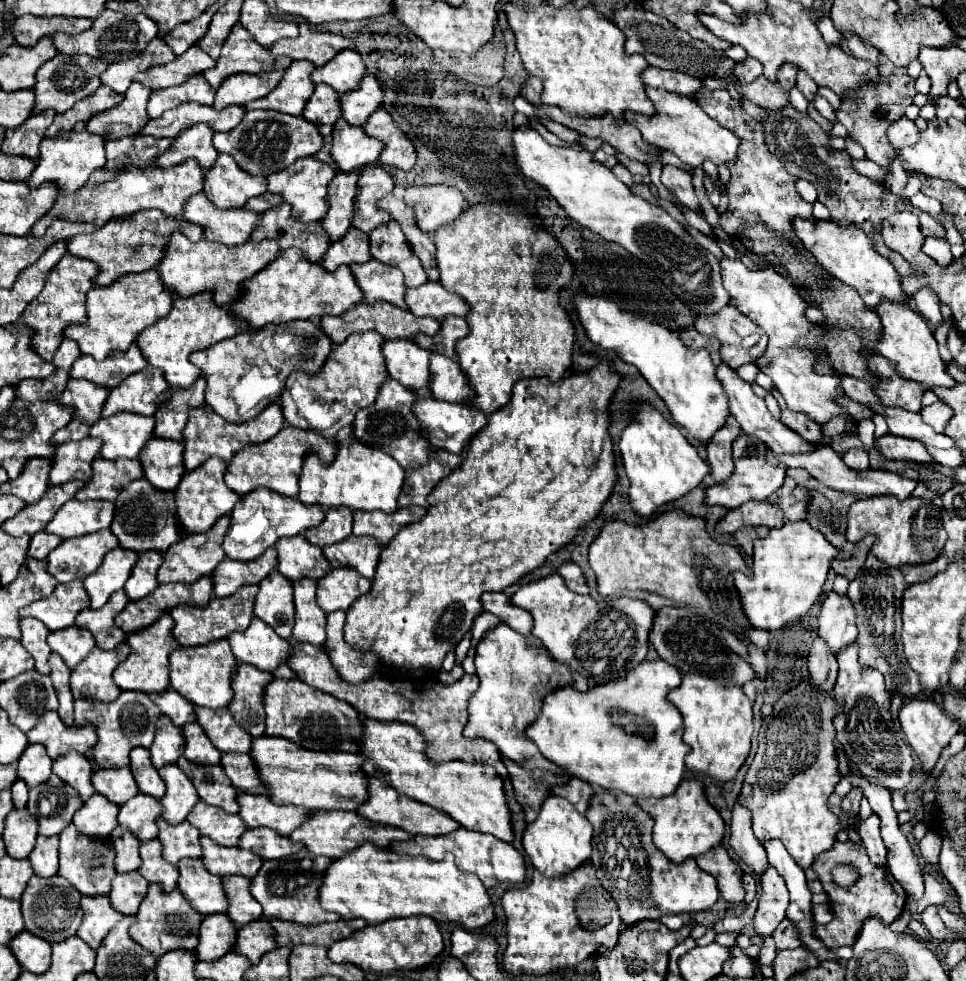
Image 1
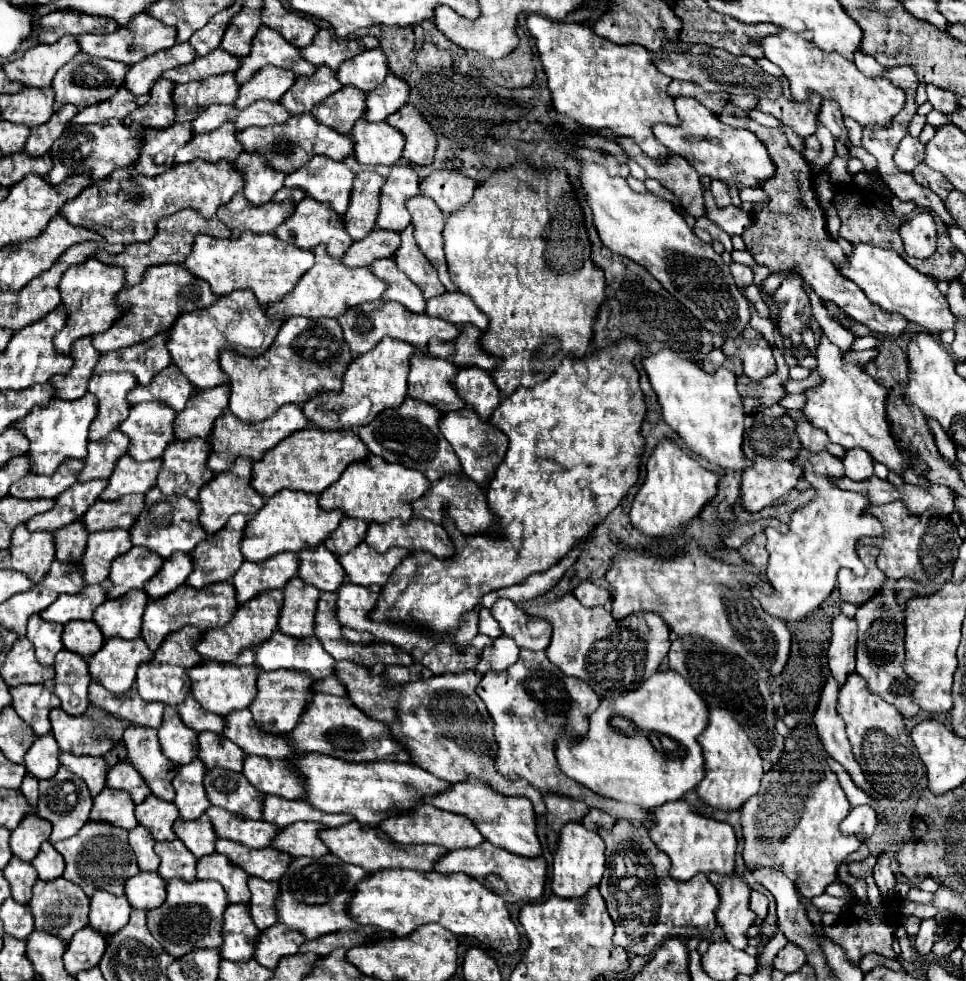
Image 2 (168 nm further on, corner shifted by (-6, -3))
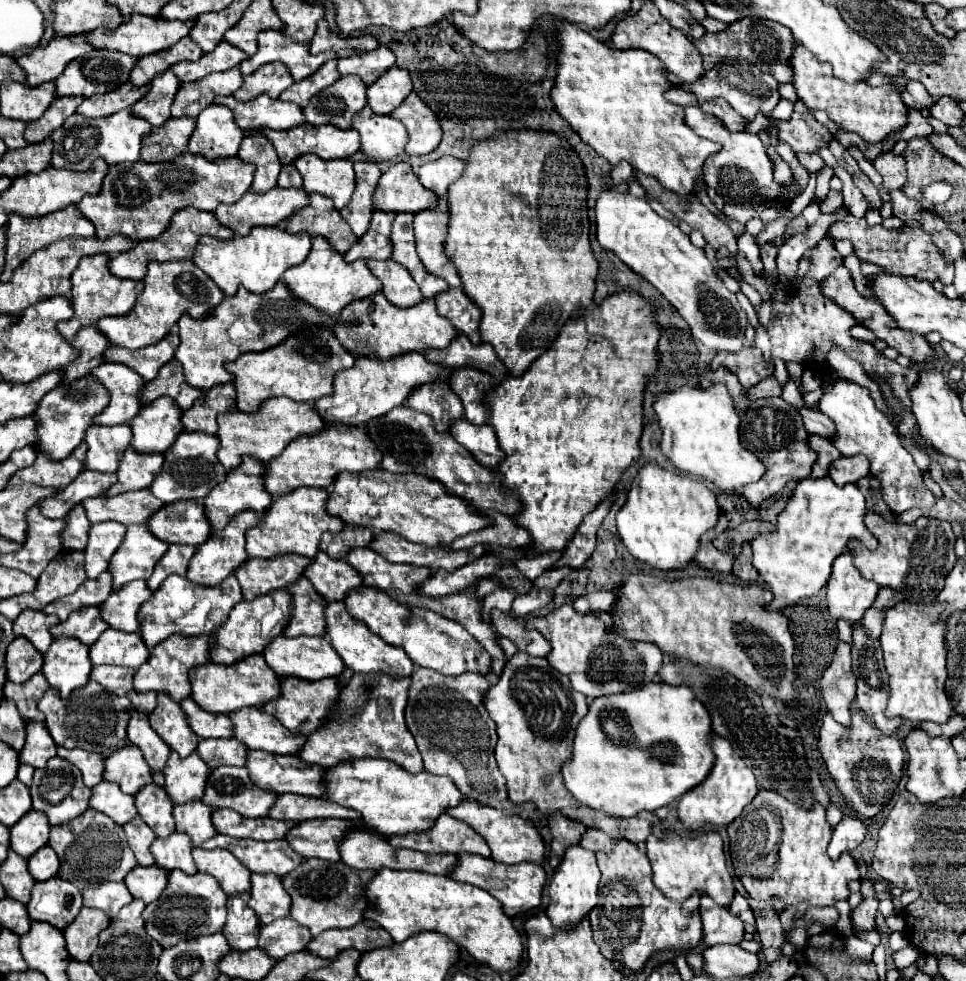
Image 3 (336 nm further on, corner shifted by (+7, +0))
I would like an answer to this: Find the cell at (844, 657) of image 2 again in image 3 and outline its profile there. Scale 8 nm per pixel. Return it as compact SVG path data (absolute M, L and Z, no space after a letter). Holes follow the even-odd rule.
M838 639L834 659L820 679L820 689L826 701L828 711L842 725L850 725L850 703L856 693L854 675L852 675L852 657L850 645Z

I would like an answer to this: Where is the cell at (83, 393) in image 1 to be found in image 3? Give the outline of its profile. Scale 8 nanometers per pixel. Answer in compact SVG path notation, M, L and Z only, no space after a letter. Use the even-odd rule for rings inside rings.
M102 363L98 369L94 369L94 379L108 389L110 393L110 403L108 407L102 409L94 417L96 425L120 425L120 423L130 423L134 413L140 409L138 393L144 385L142 377L134 373L126 365L106 365Z

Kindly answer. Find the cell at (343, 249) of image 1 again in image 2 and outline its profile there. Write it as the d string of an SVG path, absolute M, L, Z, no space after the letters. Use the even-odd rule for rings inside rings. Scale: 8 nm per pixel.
M375 228L367 238L353 242L341 262L349 268L371 266L379 258L391 258L395 254L395 248L399 248L399 234Z

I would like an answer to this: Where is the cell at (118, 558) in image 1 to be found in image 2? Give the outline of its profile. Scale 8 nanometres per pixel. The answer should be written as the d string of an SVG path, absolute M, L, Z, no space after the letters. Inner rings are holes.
M133 546L127 554L113 560L109 574L113 588L109 590L107 598L113 600L125 596L129 590L141 590L145 582L159 572L163 562L165 560L157 552L151 552L149 548Z

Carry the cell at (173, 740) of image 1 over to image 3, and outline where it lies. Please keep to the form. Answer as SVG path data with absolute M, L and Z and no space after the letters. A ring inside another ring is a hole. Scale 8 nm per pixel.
M158 693L156 709L150 713L150 727L180 757L188 757L198 745L198 735L188 727L180 705L176 701L170 701L166 693Z

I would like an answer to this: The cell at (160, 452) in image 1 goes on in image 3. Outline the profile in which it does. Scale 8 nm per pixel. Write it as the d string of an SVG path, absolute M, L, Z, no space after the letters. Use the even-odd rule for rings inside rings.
M182 431L178 439L172 443L172 447L164 453L162 471L168 477L154 477L154 483L148 489L164 503L206 497L206 493L214 485L218 485L218 481L224 481L226 475L226 469L222 469L220 461L216 459L216 451L218 451L218 437L206 433Z

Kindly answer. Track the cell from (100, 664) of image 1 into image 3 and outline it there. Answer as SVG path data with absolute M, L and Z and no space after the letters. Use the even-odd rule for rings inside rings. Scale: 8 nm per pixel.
M106 629L94 645L90 645L92 665L120 665L136 671L148 659L148 649L138 633L122 633Z

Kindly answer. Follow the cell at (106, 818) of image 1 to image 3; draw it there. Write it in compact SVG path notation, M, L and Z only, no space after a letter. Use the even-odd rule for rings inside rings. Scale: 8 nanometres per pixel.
M106 781L92 787L90 807L108 815L118 825L126 825L138 815L134 807L134 799L130 795L124 795L116 785L106 783Z

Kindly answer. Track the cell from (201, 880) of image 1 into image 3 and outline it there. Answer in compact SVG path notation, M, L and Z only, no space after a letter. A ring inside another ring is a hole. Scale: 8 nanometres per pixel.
M198 847L192 851L192 857L198 871L216 877L226 895L240 895L250 889L250 871L236 857L232 857L230 851L206 851Z

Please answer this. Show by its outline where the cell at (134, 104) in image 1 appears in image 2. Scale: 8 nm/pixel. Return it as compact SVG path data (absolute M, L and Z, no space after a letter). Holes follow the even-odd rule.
M159 80L155 82L153 90L149 92L149 102L141 108L137 108L131 116L125 118L127 124L143 122L149 128L167 128L175 122L175 100L173 100L173 88L171 80Z

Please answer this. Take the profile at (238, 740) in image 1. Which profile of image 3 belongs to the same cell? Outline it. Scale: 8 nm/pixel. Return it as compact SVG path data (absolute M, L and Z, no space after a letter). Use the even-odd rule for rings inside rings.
M258 707L238 709L228 717L232 721L232 737L248 749L264 749L276 755L294 755L298 753L298 745L302 745L302 737L298 737L298 733L288 731L278 723L278 719Z

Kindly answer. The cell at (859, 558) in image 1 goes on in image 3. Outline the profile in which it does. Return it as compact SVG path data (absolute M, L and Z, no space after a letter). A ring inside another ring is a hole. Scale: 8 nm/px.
M842 553L834 561L828 579L828 611L834 619L842 617L848 623L860 621L864 611L872 605L878 589L878 583L860 575L852 553Z

